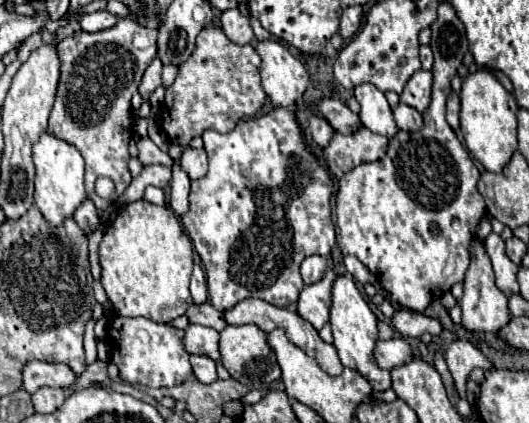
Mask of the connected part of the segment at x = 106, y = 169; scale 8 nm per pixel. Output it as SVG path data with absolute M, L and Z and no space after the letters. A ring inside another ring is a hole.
M119 19L111 29L99 33L73 33L59 43L59 59L61 59L61 79L57 99L49 117L47 131L55 137L63 137L71 141L85 159L85 189L87 197L95 203L97 209L107 209L131 183L131 173L127 169L129 151L127 143L133 135L133 119L131 119L131 95L137 91L137 85L143 77L143 71L153 61L157 51L157 29L147 29L131 19ZM99 177L109 177L115 183L115 197L103 199L95 193L95 181Z

